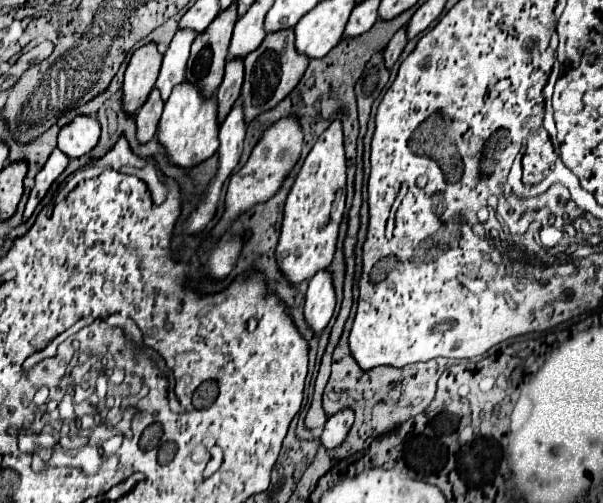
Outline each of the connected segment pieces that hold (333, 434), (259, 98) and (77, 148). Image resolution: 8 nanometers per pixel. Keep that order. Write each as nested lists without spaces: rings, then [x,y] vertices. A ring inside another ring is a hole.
[[[341,410],[335,416],[331,416],[325,422],[323,434],[321,434],[321,444],[327,450],[333,450],[335,446],[341,446],[343,440],[347,438],[347,430],[351,430],[353,424],[353,412],[351,410]]]
[[[281,30],[275,34],[267,34],[263,44],[251,52],[245,60],[245,82],[241,88],[241,106],[245,114],[245,124],[253,122],[259,114],[275,108],[289,92],[299,84],[309,60],[299,56],[295,50],[295,34],[293,30]]]
[[[77,116],[59,132],[59,150],[67,158],[81,158],[89,154],[99,142],[101,126],[91,116]]]

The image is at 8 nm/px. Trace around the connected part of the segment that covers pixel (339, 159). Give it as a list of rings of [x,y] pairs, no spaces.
[[[335,120],[311,148],[283,206],[281,236],[275,250],[275,260],[277,268],[293,286],[299,286],[303,280],[311,280],[315,272],[327,268],[333,260],[339,224],[345,212],[345,170],[343,132],[341,124]]]

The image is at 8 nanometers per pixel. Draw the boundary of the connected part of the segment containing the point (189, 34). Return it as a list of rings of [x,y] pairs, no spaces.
[[[179,30],[163,56],[161,72],[159,72],[159,78],[155,84],[155,88],[161,92],[163,102],[167,102],[173,86],[177,86],[179,82],[185,80],[185,64],[187,64],[189,48],[191,48],[191,42],[195,40],[195,36],[197,34],[193,34],[193,30]]]

